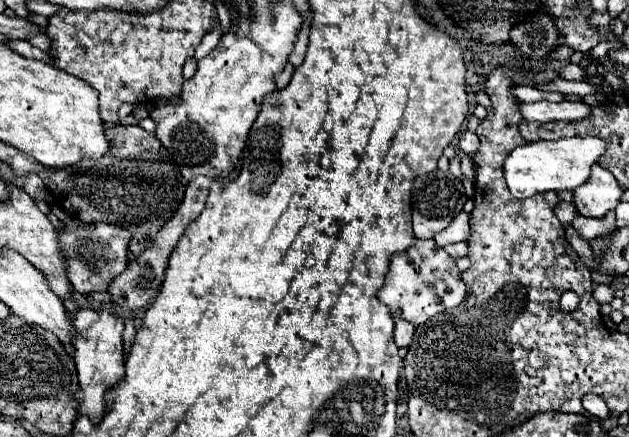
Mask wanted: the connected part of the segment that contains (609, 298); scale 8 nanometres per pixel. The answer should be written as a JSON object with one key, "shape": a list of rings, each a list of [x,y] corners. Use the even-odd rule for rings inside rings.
{"shape":[[[599,284],[593,288],[593,298],[597,300],[597,304],[611,304],[613,302],[613,290],[605,284]]]}

